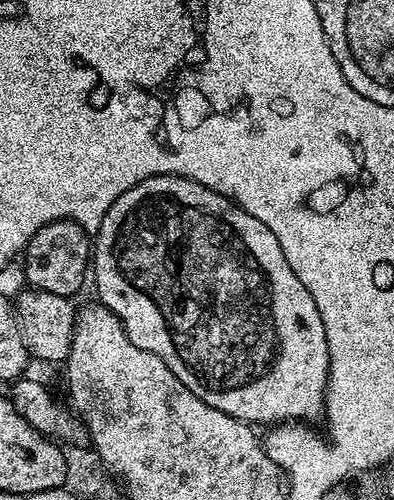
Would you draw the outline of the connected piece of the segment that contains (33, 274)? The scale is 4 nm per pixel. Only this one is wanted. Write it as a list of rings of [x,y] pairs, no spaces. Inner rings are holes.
[[[58,219],[56,223],[45,225],[37,234],[27,242],[25,260],[27,259],[27,279],[32,288],[45,293],[55,293],[75,297],[83,287],[83,282],[88,282],[89,268],[93,263],[93,239],[81,225],[71,219]]]

